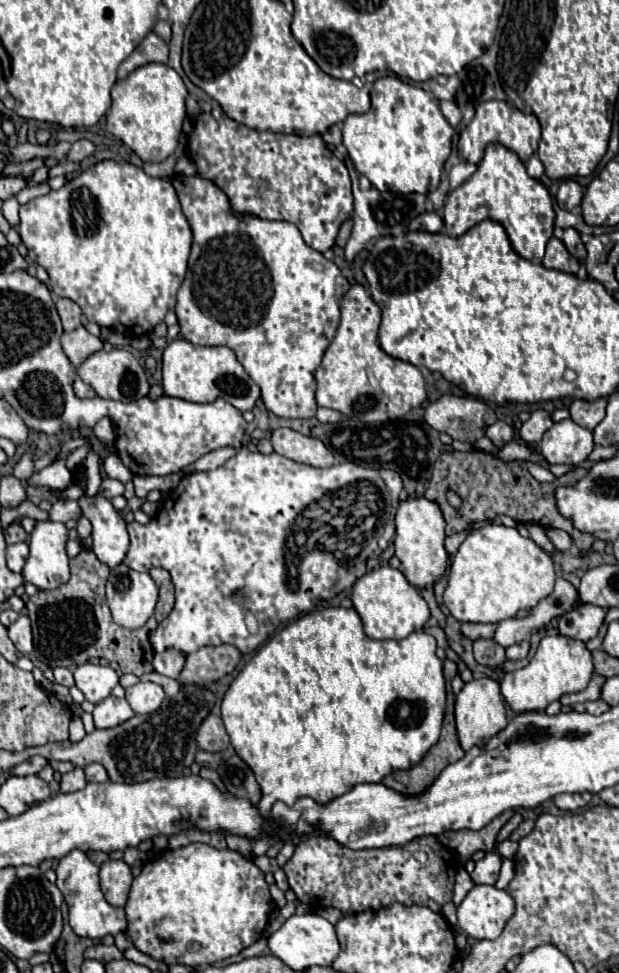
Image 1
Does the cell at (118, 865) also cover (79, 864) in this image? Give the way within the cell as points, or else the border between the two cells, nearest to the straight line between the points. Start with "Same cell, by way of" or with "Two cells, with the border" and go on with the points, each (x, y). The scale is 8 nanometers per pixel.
Two cells, with the border (99, 867), (100, 887), (101, 892), (103, 892), (104, 894), (105, 900), (107, 900), (107, 902), (111, 904), (111, 906), (117, 908), (124, 907)

